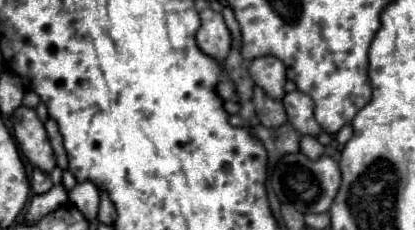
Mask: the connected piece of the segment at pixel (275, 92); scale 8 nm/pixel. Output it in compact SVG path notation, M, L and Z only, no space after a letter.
M259 56L255 60L251 60L249 64L249 74L255 80L257 86L261 86L267 96L281 100L285 96L285 66L279 58L275 56Z

